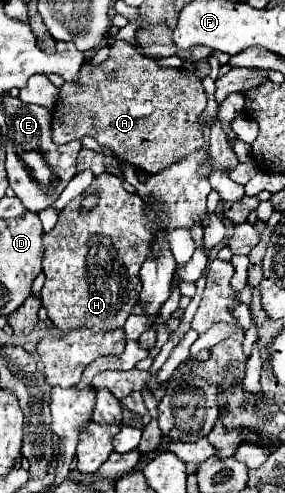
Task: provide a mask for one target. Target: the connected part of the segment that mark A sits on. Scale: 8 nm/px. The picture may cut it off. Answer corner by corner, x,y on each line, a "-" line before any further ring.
114,41
110,45
110,55
100,65
84,63
78,83
64,83
60,97
52,115
52,141
56,145
70,143
82,137
94,137
104,147
110,147
118,157
126,159
136,169
146,171
148,175
160,173
168,165
174,165
202,149
204,139
198,131
196,119
206,109
206,93
202,81
186,73
184,69
168,69
156,65
154,59
140,55
130,43

